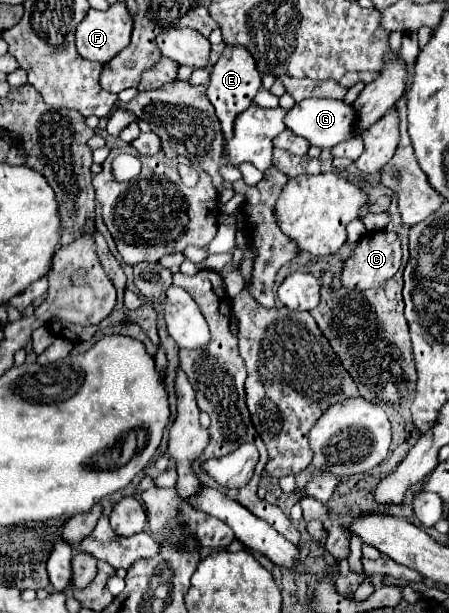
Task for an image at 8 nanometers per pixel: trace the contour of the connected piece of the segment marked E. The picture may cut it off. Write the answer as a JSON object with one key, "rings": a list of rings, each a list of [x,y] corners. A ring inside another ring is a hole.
{"rings":[[[225,47],[219,61],[211,69],[211,79],[209,79],[209,87],[207,87],[209,101],[213,103],[215,113],[221,121],[225,139],[231,139],[231,127],[235,123],[235,115],[243,113],[253,103],[253,97],[257,95],[259,87],[261,87],[261,75],[259,75],[259,71],[255,67],[255,59],[249,55],[249,51],[243,47]]]}

